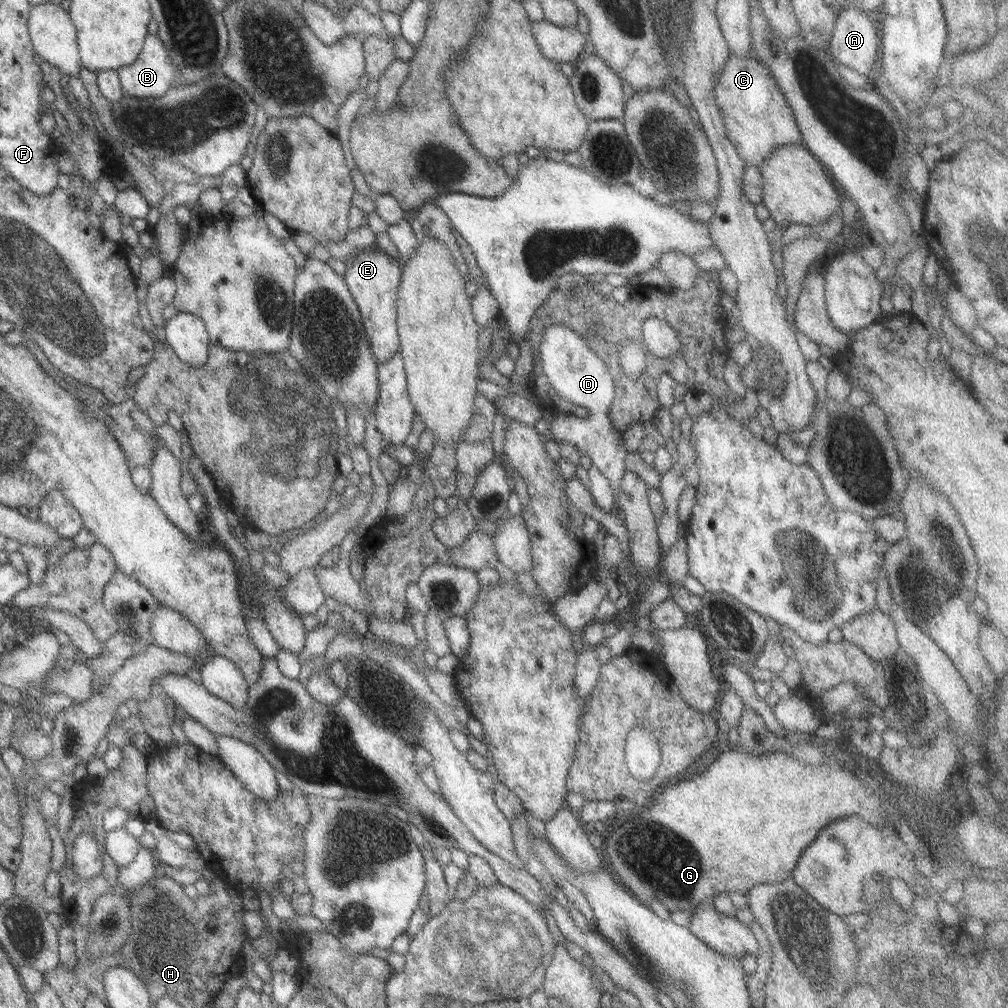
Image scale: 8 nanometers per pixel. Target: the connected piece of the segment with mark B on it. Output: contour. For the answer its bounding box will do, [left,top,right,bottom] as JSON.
[116,33,176,98]

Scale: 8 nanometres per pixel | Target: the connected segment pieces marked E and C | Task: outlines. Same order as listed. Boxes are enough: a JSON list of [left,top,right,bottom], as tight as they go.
[[343,244,401,362],[714,56,802,168]]

